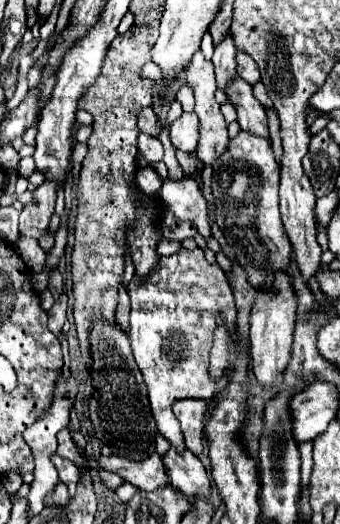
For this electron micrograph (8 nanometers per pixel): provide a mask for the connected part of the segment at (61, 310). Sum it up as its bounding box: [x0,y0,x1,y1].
[48,294,66,334]

